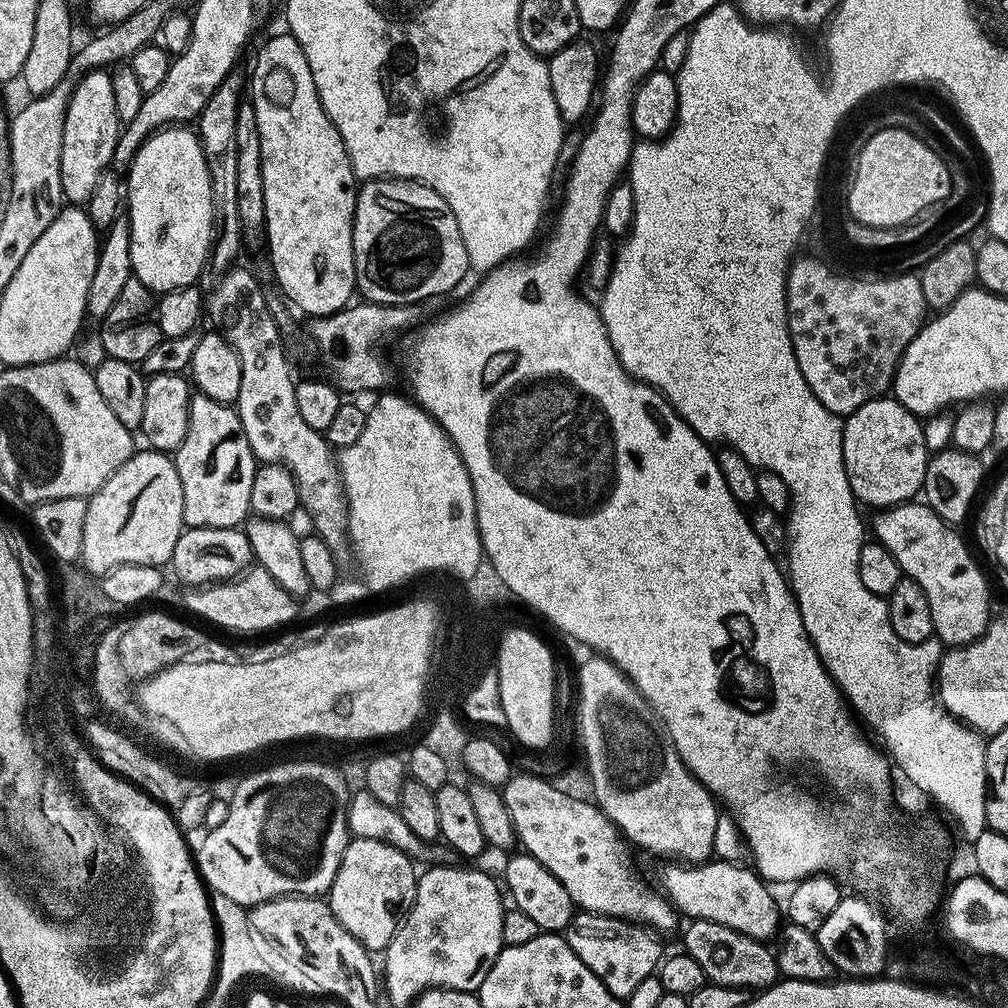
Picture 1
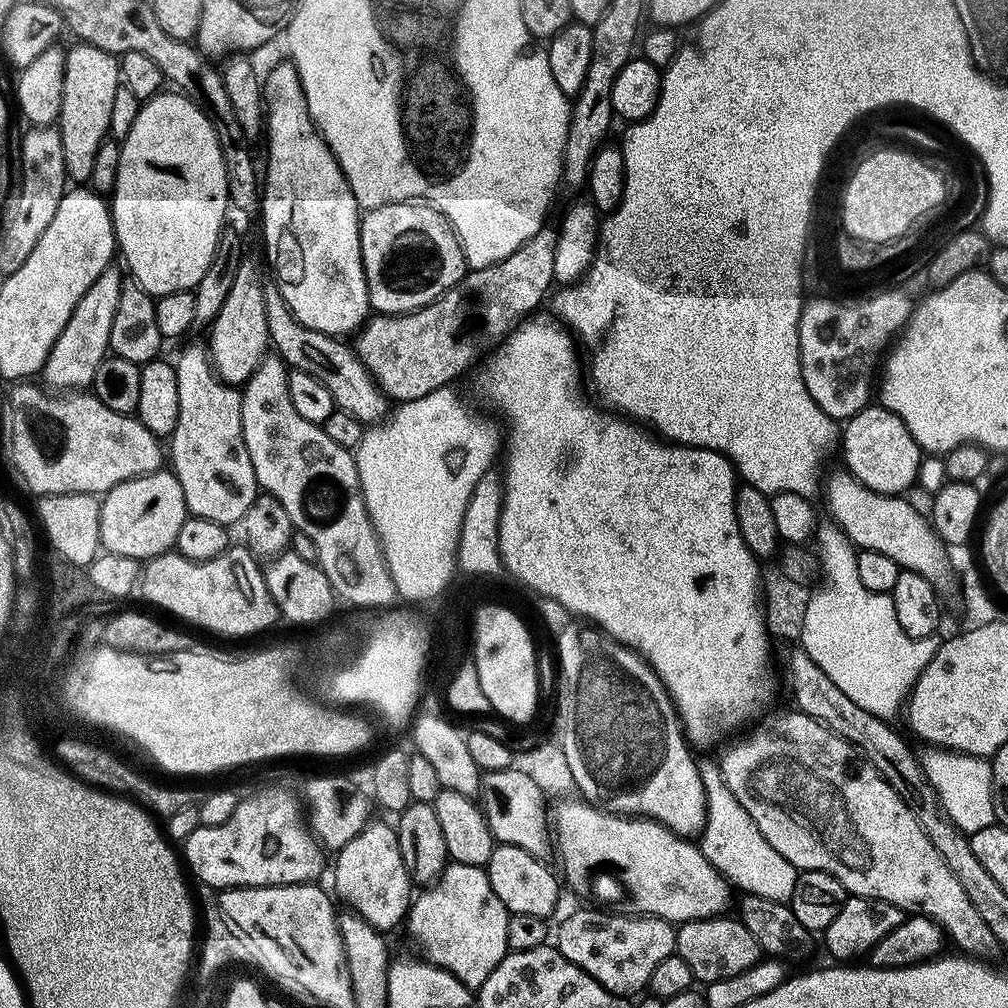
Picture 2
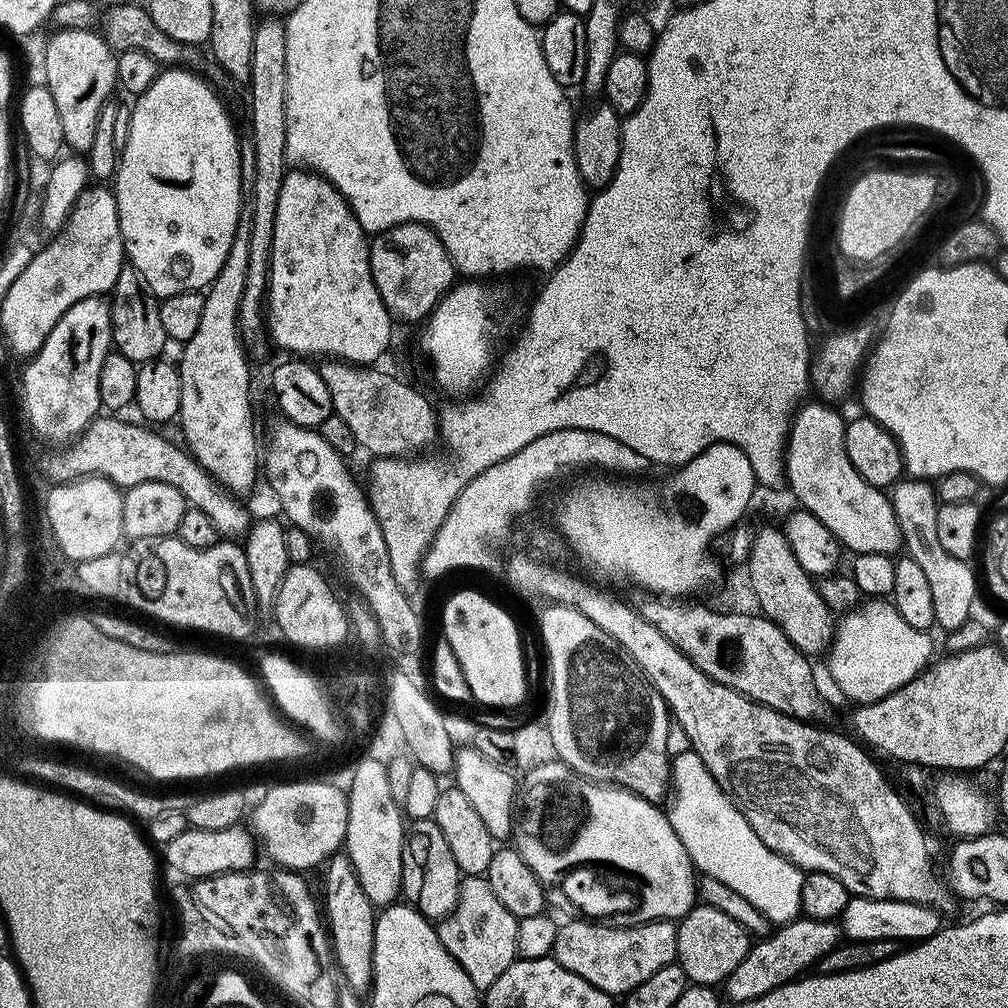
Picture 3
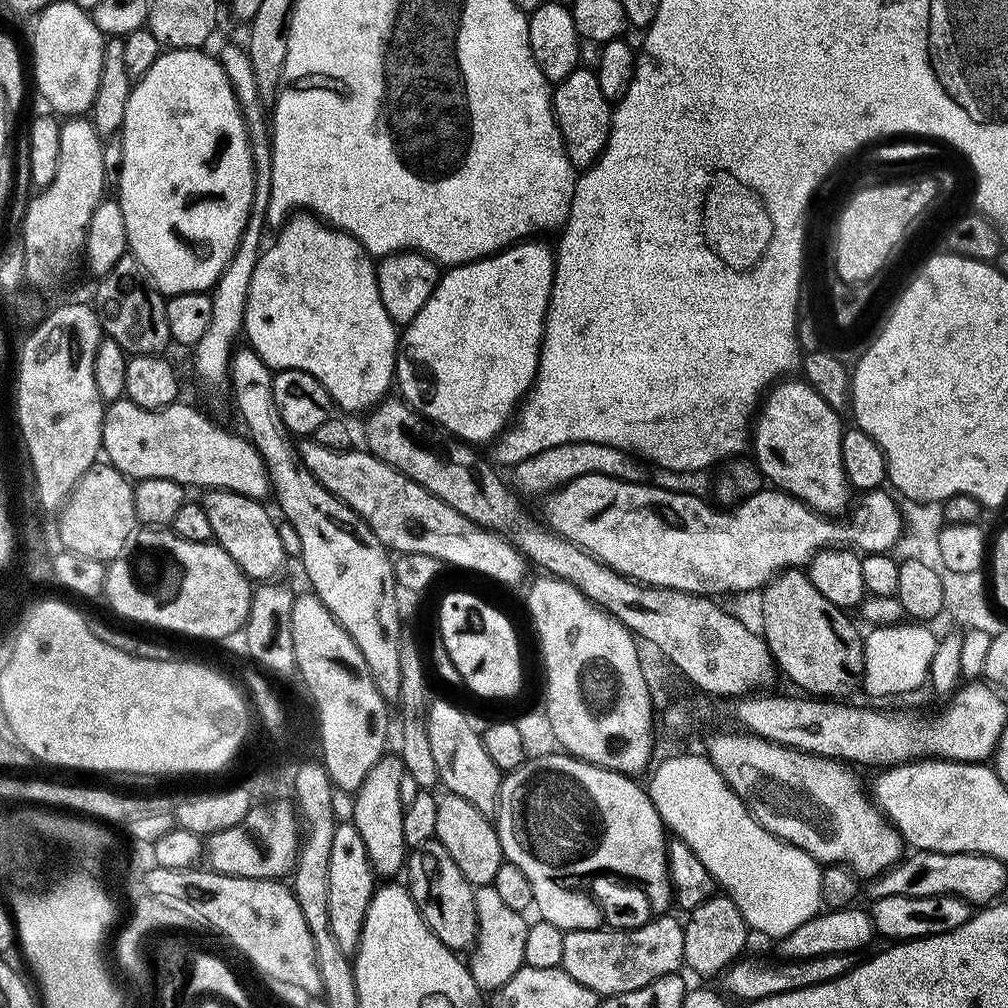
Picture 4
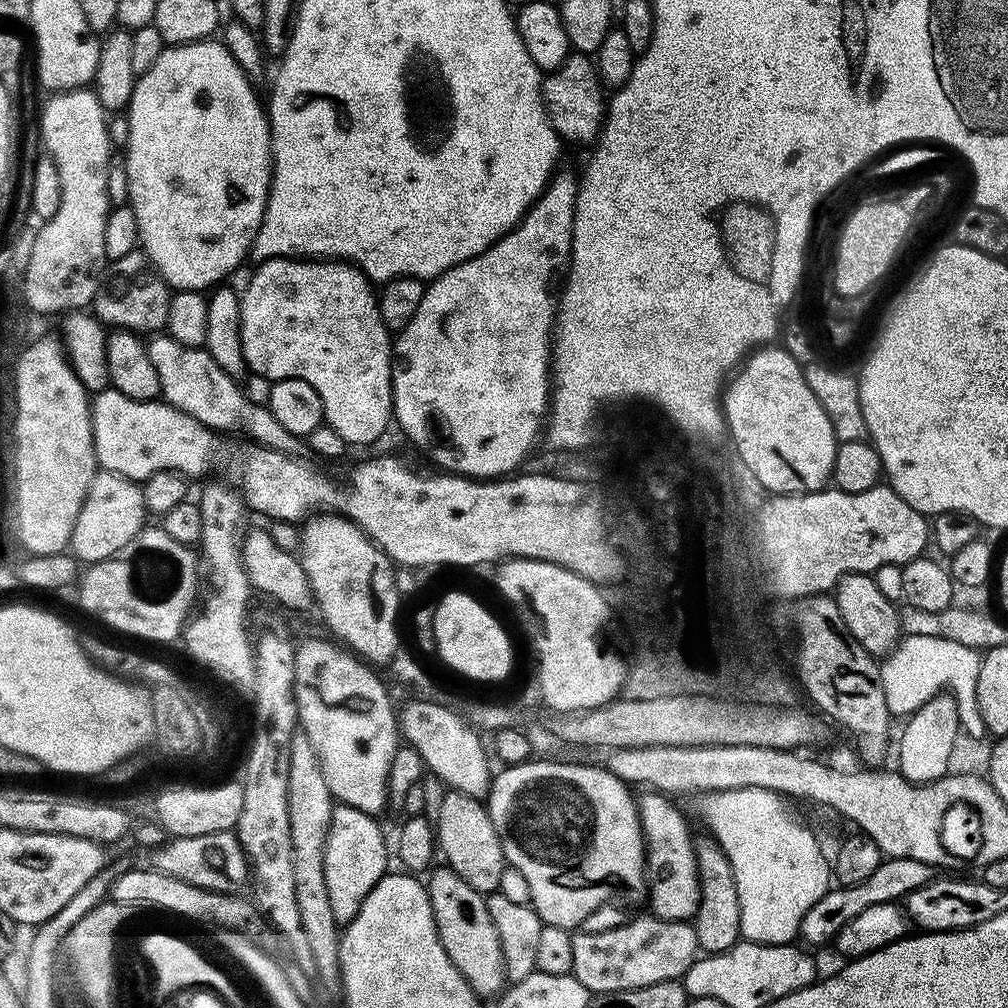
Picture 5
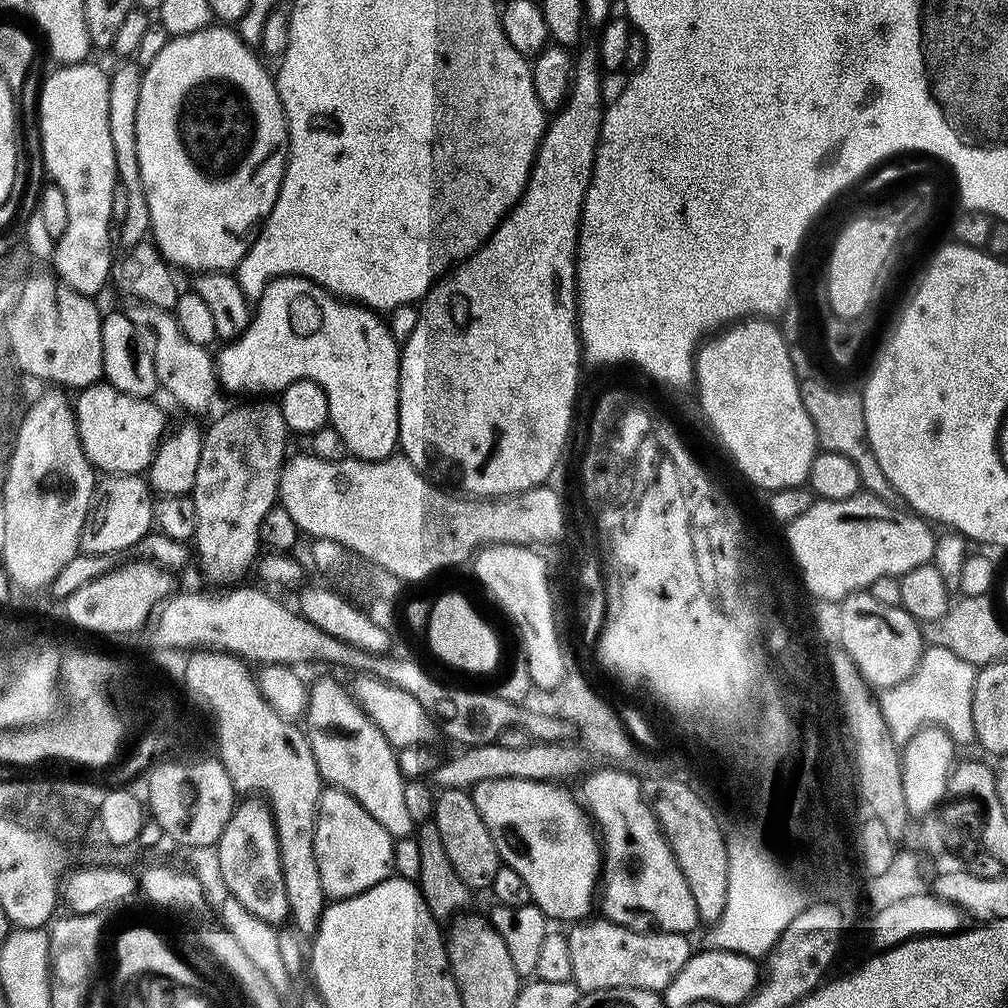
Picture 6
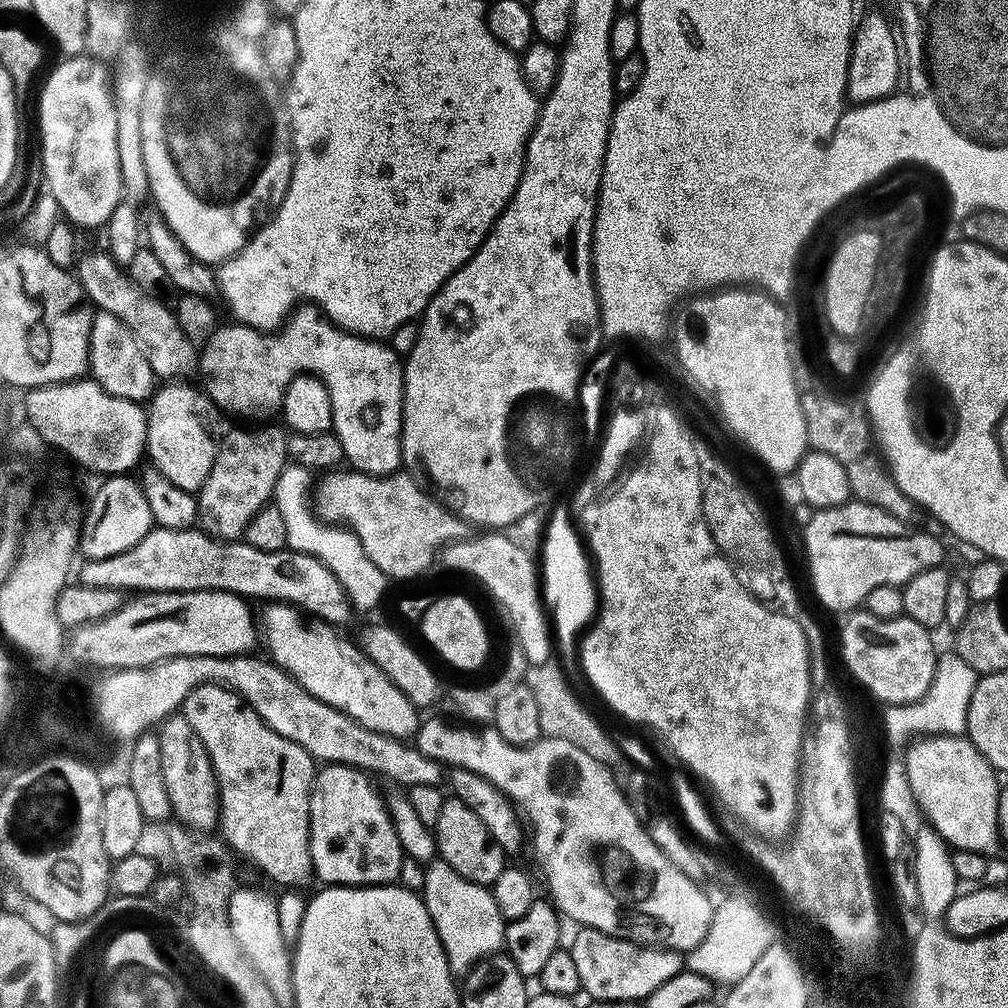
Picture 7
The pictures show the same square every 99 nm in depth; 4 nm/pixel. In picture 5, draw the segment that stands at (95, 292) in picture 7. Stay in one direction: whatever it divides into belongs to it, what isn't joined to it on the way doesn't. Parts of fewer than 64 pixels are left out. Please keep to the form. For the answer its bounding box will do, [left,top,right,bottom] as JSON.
[147,334,306,457]

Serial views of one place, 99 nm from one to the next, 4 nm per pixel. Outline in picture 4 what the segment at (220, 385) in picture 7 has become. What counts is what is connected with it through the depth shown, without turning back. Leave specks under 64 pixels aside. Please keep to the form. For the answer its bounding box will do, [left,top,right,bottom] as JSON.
[243,214,398,413]

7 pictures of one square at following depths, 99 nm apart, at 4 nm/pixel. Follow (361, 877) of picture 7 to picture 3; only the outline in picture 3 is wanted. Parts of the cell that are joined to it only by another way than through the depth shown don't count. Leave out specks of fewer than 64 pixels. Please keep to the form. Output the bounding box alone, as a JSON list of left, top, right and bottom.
[323,854,377,994]

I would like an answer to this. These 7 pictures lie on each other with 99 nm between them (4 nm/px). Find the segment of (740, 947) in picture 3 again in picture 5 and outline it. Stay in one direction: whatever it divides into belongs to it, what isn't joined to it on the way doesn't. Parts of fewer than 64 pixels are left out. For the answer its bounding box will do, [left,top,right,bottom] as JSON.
[694,838,741,954]

